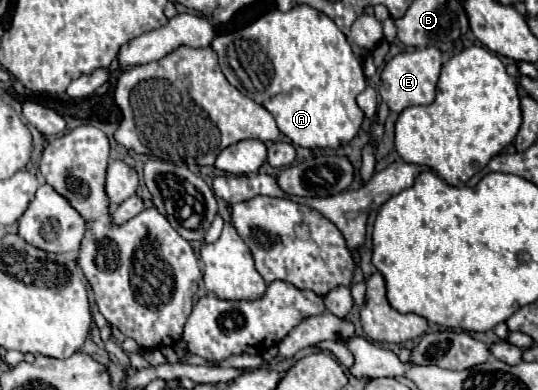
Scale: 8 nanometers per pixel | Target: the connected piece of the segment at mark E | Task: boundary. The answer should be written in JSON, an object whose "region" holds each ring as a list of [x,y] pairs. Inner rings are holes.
{"region":[[[435,46],[413,50],[413,52],[401,52],[393,56],[381,72],[381,86],[379,86],[381,100],[393,112],[401,112],[417,104],[423,104],[423,106],[431,104],[435,100],[435,84],[439,78],[439,70],[441,70],[441,52]]]}

